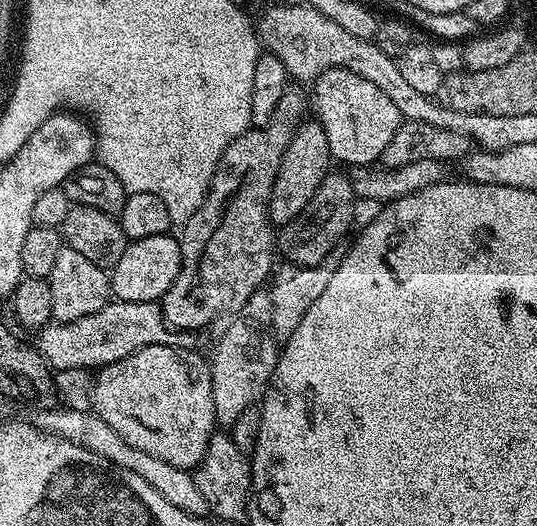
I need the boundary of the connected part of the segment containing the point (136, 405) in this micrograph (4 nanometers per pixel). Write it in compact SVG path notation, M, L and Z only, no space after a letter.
M169 344L146 346L95 373L92 411L118 430L134 450L154 454L170 466L194 470L218 425L212 397L212 369L192 348Z

